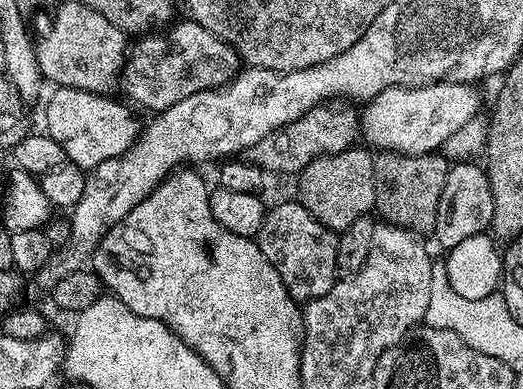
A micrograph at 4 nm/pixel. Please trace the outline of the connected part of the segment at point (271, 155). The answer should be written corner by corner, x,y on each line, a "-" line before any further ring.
346,101
343,104
343,107
334,107
338,105
316,106
311,111
301,115
296,121
292,121
286,127
268,133
268,137
260,137
260,141
256,141
256,145
250,147
248,152
249,162
261,167
263,172
279,171
282,175
294,177
297,176
298,172
303,171
312,161
316,161
316,157
347,151
348,148
355,146
356,140
360,135
360,111
353,102

